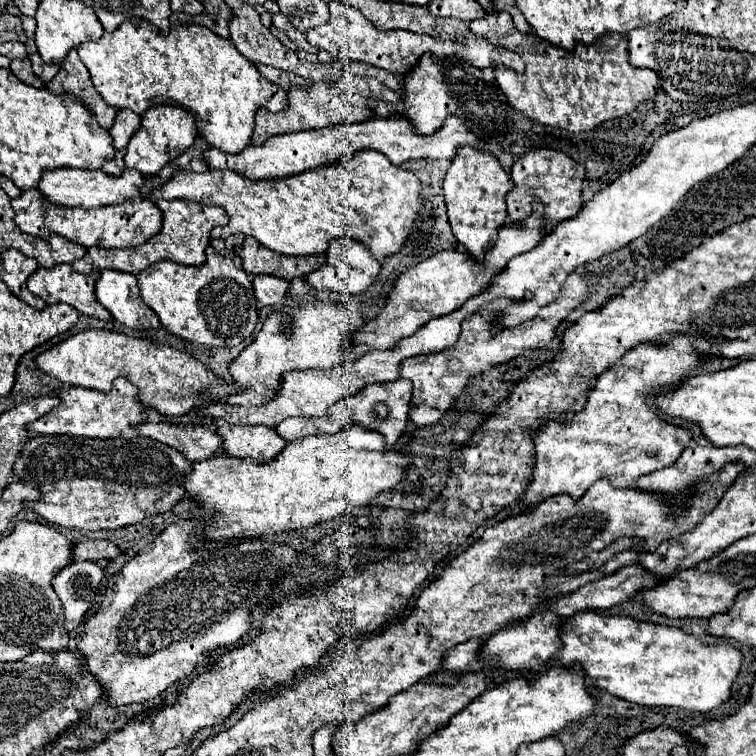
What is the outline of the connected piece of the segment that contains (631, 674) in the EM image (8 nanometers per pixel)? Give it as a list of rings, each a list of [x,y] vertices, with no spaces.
[[[579,612],[563,624],[563,650],[555,656],[563,666],[579,662],[589,680],[641,706],[677,706],[709,712],[731,700],[733,682],[743,666],[743,652],[731,644],[707,646],[675,626],[641,622],[631,616]]]

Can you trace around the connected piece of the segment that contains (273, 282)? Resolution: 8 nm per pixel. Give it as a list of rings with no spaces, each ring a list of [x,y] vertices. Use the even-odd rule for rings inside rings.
[[[255,276],[253,278],[253,288],[255,296],[263,306],[273,306],[279,304],[289,288],[289,282],[277,276]]]

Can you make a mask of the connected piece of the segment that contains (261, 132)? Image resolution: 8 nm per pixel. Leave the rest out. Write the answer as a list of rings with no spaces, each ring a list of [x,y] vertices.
[[[367,76],[359,78],[343,78],[343,80],[333,80],[333,82],[319,82],[311,84],[311,88],[289,88],[289,106],[283,112],[269,112],[267,108],[257,110],[257,126],[253,132],[253,146],[261,146],[267,138],[275,134],[287,134],[287,132],[301,132],[301,130],[313,130],[313,128],[325,128],[333,124],[353,124],[353,122],[363,122],[369,120],[373,114],[367,106],[369,98],[375,100],[385,100],[385,102],[395,102],[397,92],[387,88],[381,80],[369,80]]]

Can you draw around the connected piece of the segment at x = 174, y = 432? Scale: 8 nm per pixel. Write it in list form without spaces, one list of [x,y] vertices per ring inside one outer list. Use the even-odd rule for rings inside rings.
[[[143,422],[143,424],[139,424],[139,434],[159,440],[159,442],[179,450],[191,462],[211,458],[215,454],[215,450],[221,446],[221,436],[207,426]]]

